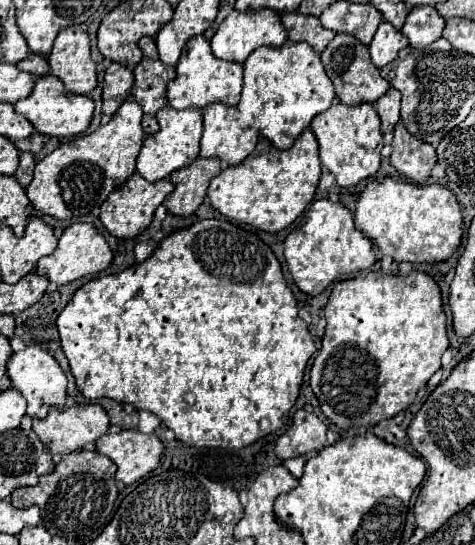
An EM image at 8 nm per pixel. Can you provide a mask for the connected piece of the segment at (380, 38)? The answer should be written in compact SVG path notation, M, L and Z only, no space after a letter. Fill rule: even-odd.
M381 22L377 32L375 32L375 38L369 46L369 52L371 52L371 62L377 66L377 68L383 68L385 64L393 62L399 54L401 48L405 48L409 42L407 38L395 30L389 22Z

